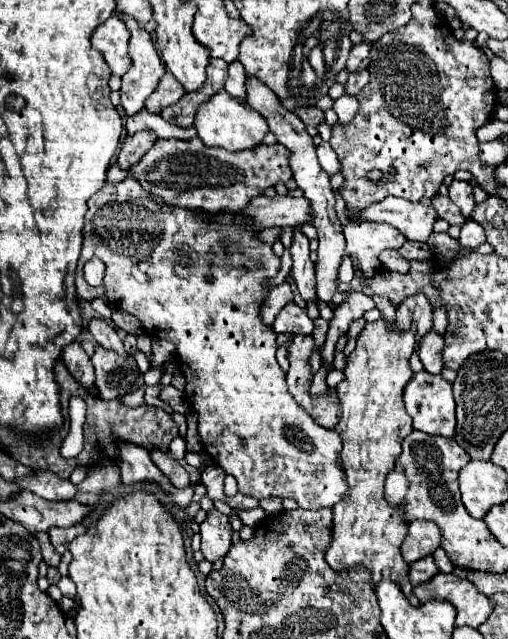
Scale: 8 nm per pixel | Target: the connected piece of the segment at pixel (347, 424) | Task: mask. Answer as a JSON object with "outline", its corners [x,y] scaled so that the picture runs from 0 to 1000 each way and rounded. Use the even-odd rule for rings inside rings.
{"outline":[[[746,499],[738,505],[719,509],[719,515],[711,518],[711,524],[703,531],[699,549],[687,556],[683,574],[675,577],[679,593],[663,603],[663,624],[667,624],[671,649],[659,665],[659,674],[675,690],[671,721],[675,721],[675,737],[683,743],[687,768],[656,793],[656,831],[652,831],[656,844],[652,844],[648,859],[640,865],[640,878],[648,881],[648,887],[656,887],[656,894],[679,894],[687,887],[715,884],[730,897],[734,919],[742,919],[742,912],[754,906],[754,890],[766,890],[770,906],[789,919],[789,925],[805,937],[805,944],[821,950],[825,941],[813,931],[813,925],[809,925],[813,915],[805,912],[805,903],[801,903],[805,884],[793,878],[789,862],[785,862],[793,840],[801,834],[801,815],[785,806],[789,803],[785,797],[762,790],[762,784],[754,781],[758,743],[774,734],[778,718],[789,709],[789,690],[805,681],[805,674],[813,674],[809,656],[805,656],[793,624],[789,624],[793,606],[813,590],[813,581],[805,577],[805,559],[813,556],[813,549],[817,549],[817,512],[813,509],[809,509],[809,515],[789,521],[789,518],[781,518],[781,512],[762,515],[758,502]]]}

